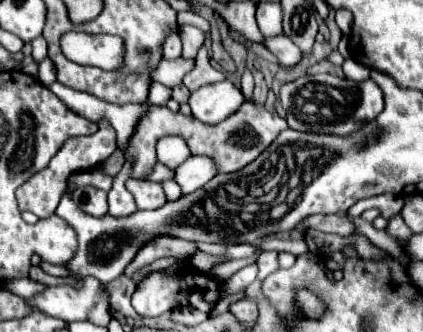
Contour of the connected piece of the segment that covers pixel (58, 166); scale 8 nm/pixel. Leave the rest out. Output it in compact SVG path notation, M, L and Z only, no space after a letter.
M101 121L99 123L99 131L92 135L69 138L62 148L57 151L57 155L49 161L49 165L35 173L29 181L25 181L19 189L17 189L17 201L19 201L19 209L21 211L31 211L37 217L49 217L55 211L55 205L59 205L63 193L65 193L65 185L67 185L67 177L75 171L87 171L87 169L95 169L103 159L107 159L111 153L115 151L115 129L107 123Z

